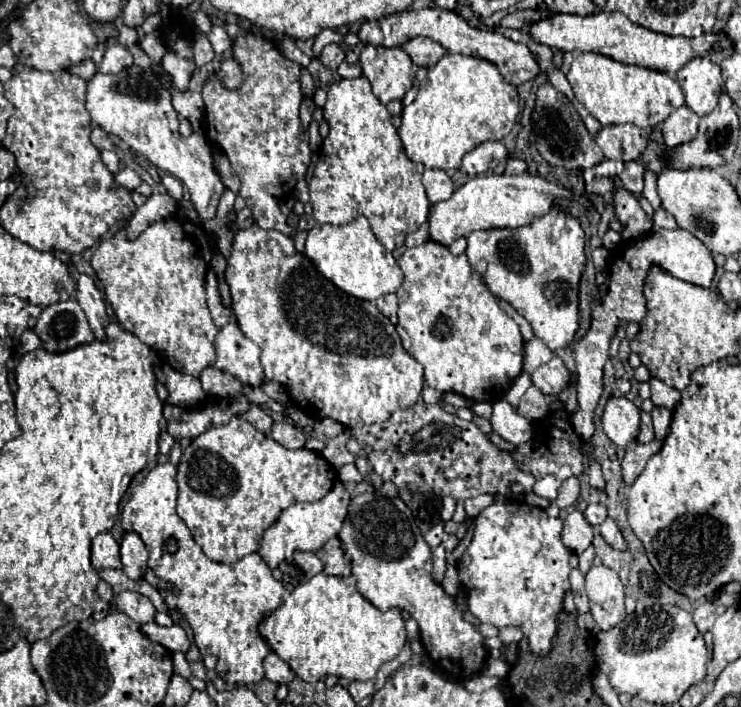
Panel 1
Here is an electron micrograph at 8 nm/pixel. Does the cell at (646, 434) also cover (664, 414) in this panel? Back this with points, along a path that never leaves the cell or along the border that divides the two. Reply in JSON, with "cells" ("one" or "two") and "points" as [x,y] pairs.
{"cells":"two","points":[[651,414],[655,432],[655,439]]}

